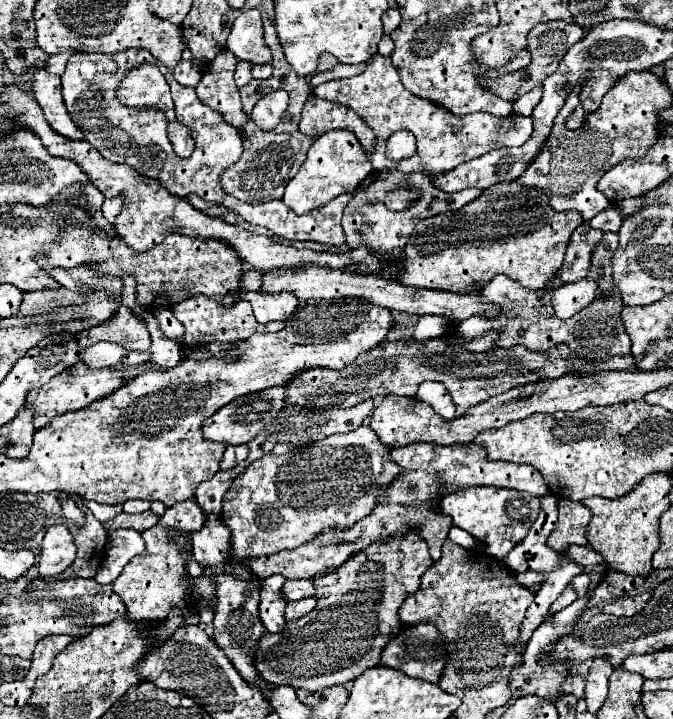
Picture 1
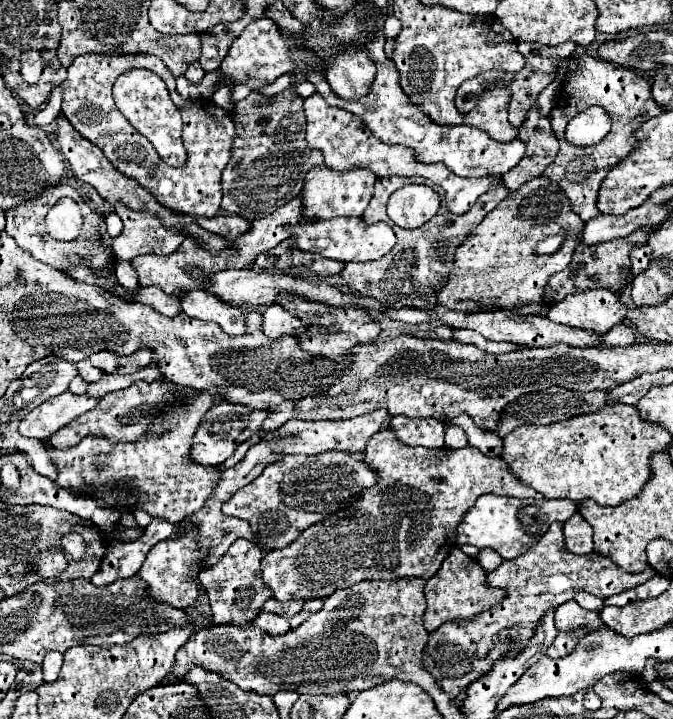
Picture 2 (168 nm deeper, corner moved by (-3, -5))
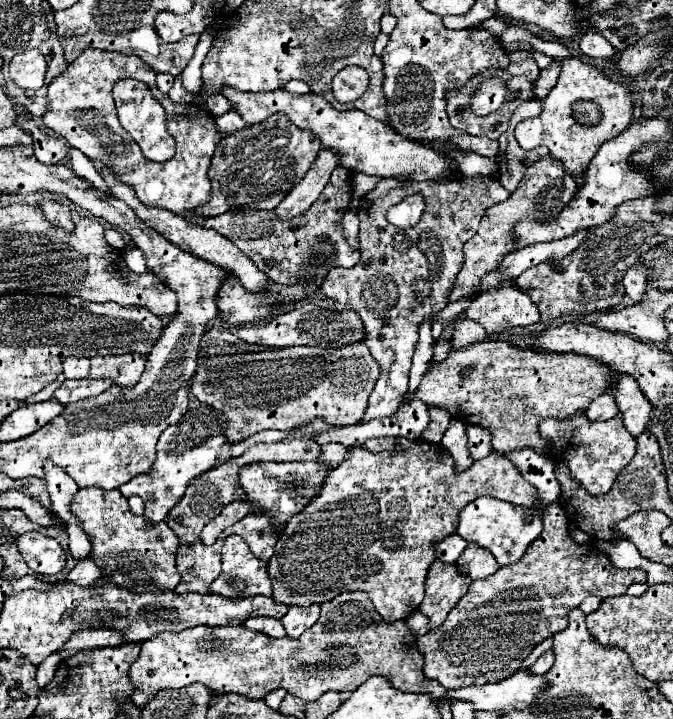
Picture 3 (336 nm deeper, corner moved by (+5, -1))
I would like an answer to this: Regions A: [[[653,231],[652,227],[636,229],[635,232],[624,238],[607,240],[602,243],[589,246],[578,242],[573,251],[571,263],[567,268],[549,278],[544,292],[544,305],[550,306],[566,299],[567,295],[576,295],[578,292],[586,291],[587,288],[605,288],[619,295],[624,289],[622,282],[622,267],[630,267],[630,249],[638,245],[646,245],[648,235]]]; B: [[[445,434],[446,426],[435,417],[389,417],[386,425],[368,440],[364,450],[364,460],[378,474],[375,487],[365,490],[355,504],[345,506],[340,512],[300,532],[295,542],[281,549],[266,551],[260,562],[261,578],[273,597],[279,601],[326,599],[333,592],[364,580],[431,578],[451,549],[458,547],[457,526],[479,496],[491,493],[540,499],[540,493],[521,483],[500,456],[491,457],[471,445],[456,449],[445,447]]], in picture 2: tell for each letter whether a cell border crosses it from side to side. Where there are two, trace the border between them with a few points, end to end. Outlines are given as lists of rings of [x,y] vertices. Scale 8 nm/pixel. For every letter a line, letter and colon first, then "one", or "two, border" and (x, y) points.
A: one
B: two, border (386, 425), (397, 439), (407, 445), (423, 445), (431, 448), (444, 447)

